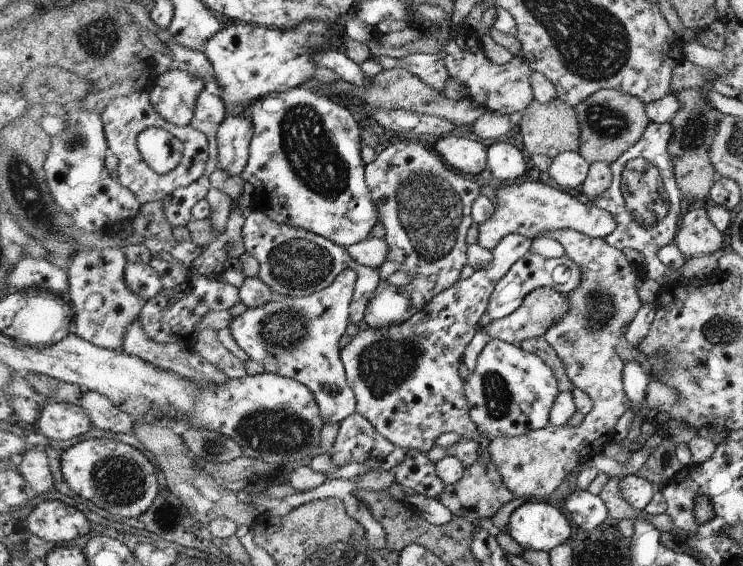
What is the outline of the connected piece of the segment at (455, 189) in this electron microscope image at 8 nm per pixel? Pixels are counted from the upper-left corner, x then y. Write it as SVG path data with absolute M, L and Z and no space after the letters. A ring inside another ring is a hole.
M407 136L399 137L395 144L375 156L372 164L366 166L366 180L373 191L373 200L378 205L378 212L381 212L382 224L386 230L383 239L389 252L386 254L386 262L378 268L380 282L374 290L374 296L368 300L363 319L370 328L382 330L392 324L402 324L410 320L434 296L458 282L460 270L466 264L466 232L472 224L472 205L481 195L481 186L475 183L474 179L470 180L464 174L446 166L441 156L433 149L427 149L422 142L411 142ZM398 272L406 274L410 282L401 286L392 284L390 276Z

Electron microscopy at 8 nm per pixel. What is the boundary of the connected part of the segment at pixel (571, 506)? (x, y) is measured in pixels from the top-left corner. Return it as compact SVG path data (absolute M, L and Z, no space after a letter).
M576 489L566 499L566 512L574 520L576 527L584 530L594 530L607 522L609 509L600 496L594 496L587 490Z

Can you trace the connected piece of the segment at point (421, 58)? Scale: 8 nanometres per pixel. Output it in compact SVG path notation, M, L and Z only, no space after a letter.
M415 53L399 58L399 60L400 67L408 70L414 76L418 76L422 82L434 88L434 91L440 92L440 94L444 92L450 73L446 70L446 65L441 55Z

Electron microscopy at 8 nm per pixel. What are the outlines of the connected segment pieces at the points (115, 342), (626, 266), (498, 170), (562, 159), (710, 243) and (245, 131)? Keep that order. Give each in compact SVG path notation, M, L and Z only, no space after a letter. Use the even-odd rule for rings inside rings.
M84 248L72 258L70 264L70 290L67 298L74 306L77 334L98 346L123 350L125 335L129 326L145 311L147 300L130 290L126 284L126 270L129 260L125 248ZM92 294L103 297L102 308L88 310L88 298Z
M574 229L548 230L548 234L563 246L565 255L580 268L582 278L580 278L580 284L566 295L568 312L554 326L550 326L550 330L543 337L558 354L570 382L592 399L593 406L576 427L548 426L526 432L522 436L501 437L488 442L490 458L496 465L508 490L511 490L515 497L524 498L552 496L552 492L561 486L564 478L570 472L578 468L578 465L592 460L596 454L600 454L604 450L606 444L610 444L614 440L614 426L620 420L620 416L628 410L628 398L622 388L622 379L624 378L622 372L625 366L624 361L617 353L618 342L642 306L638 292L636 292L636 284L638 284L640 275L638 266L633 262L628 262L628 258L621 249L614 248L614 245L610 245L606 239L590 238Z
M491 141L487 143L487 147L489 148L487 168L500 181L516 180L524 176L531 166L522 151L510 142Z
M562 152L553 158L548 173L560 188L577 193L589 174L589 161L580 152Z
M697 205L685 211L673 244L678 246L684 258L692 259L696 255L721 251L724 242L722 235L704 205Z
M226 114L224 124L220 126L219 166L224 168L230 176L239 176L245 170L249 160L249 147L254 134L252 124L247 120L248 115Z

